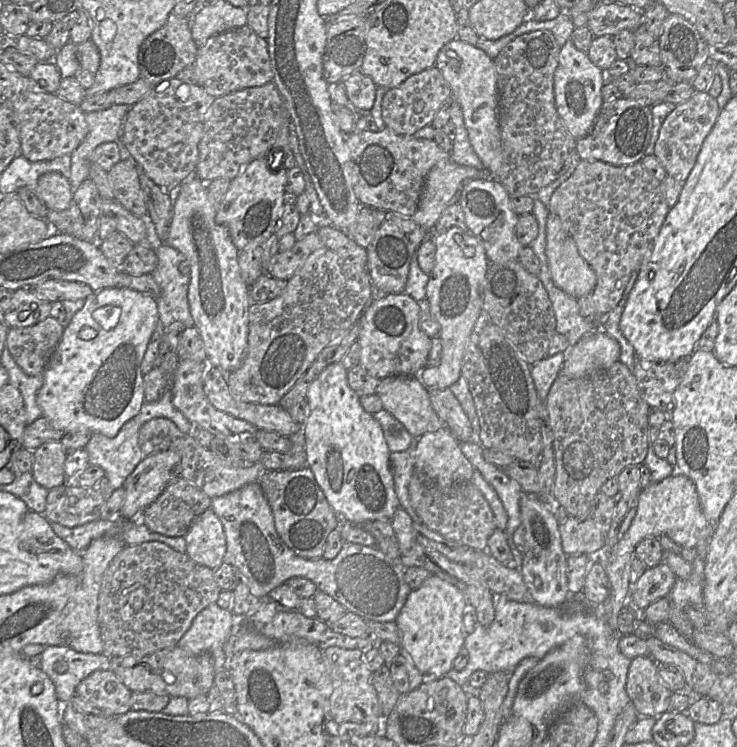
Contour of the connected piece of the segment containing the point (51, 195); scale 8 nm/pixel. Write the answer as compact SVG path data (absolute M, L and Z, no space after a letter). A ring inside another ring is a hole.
M55 171L39 177L35 193L48 209L57 211L66 211L73 195L69 179Z

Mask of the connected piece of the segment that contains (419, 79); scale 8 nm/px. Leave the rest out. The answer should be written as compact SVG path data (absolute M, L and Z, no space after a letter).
M434 66L413 74L397 87L389 89L382 100L382 119L389 129L398 135L413 136L419 129L432 123L438 110L451 96L451 89L440 70Z

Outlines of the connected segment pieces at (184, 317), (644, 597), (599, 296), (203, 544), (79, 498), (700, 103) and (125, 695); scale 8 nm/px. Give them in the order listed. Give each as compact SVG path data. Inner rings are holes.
M158 243L153 247L158 262L151 275L161 289L160 296L156 298L159 322L166 328L175 321L182 322L186 328L194 326L194 320L190 312L187 298L190 278L189 275L182 274L178 269L180 261L183 260L183 255L166 243Z
M664 562L648 568L637 580L632 595L636 610L644 611L657 599L669 597L676 579L674 572Z
M581 159L573 174L553 192L549 212L561 219L597 277L594 289L578 299L584 318L605 318L620 302L631 274L640 268L670 209L660 184L640 162L615 166Z
M212 509L201 513L184 537L186 553L194 562L212 570L224 563L226 536L220 519Z
M65 483L48 491L43 515L51 523L73 528L101 519L106 501L96 486L72 487Z
M695 91L687 101L676 104L661 125L653 153L661 162L667 175L682 184L685 183L720 111L717 100L706 91Z
M111 670L92 672L77 685L75 694L112 717L131 710L132 692Z

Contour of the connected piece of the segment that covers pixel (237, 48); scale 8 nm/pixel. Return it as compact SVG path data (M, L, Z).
M248 25L210 37L198 49L195 63L199 86L217 98L245 88L273 82L274 73L267 40L259 37Z

